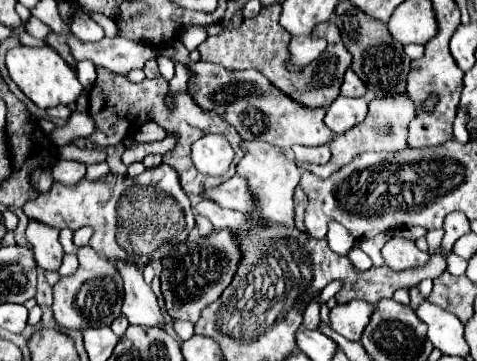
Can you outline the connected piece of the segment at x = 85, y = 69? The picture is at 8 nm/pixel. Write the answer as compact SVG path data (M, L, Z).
M84 60L77 63L76 72L80 83L83 87L91 88L96 79L96 68L95 65L88 60Z

